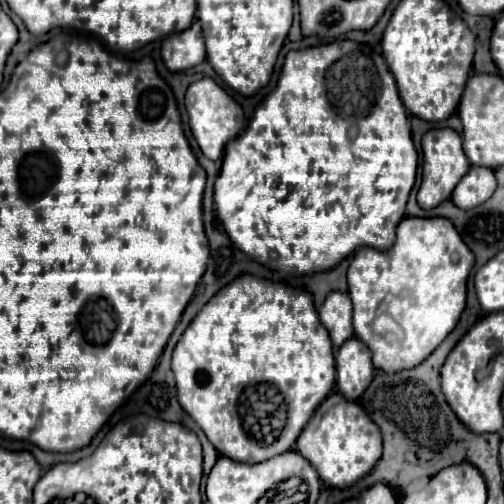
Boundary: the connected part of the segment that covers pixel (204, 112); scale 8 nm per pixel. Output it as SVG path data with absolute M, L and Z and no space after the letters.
M201 78L199 82L193 82L189 88L187 88L187 94L185 94L185 108L187 114L189 114L189 126L191 126L191 132L201 148L201 152L217 162L221 160L223 156L223 148L229 140L233 140L245 126L245 116L243 116L243 110L241 106L221 88L215 84L215 80L211 78Z

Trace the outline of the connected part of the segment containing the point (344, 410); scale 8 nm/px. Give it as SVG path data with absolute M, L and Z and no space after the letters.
M331 394L321 402L297 438L295 446L299 454L319 472L323 484L331 488L353 486L357 480L371 472L383 454L379 426L365 414L365 410L361 410L357 402L349 402L339 394Z

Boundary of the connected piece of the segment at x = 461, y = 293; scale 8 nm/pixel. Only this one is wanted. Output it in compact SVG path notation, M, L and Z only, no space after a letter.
M403 218L397 226L397 240L389 250L359 248L355 252L347 270L349 296L353 300L353 326L355 336L369 346L376 369L393 373L419 366L445 340L465 308L467 276L473 260L471 250L445 218Z

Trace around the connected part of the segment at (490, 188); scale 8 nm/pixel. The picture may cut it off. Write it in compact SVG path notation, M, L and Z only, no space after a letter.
M471 166L471 170L461 178L461 182L453 190L453 204L463 210L471 210L479 204L483 204L497 188L497 180L493 170Z

